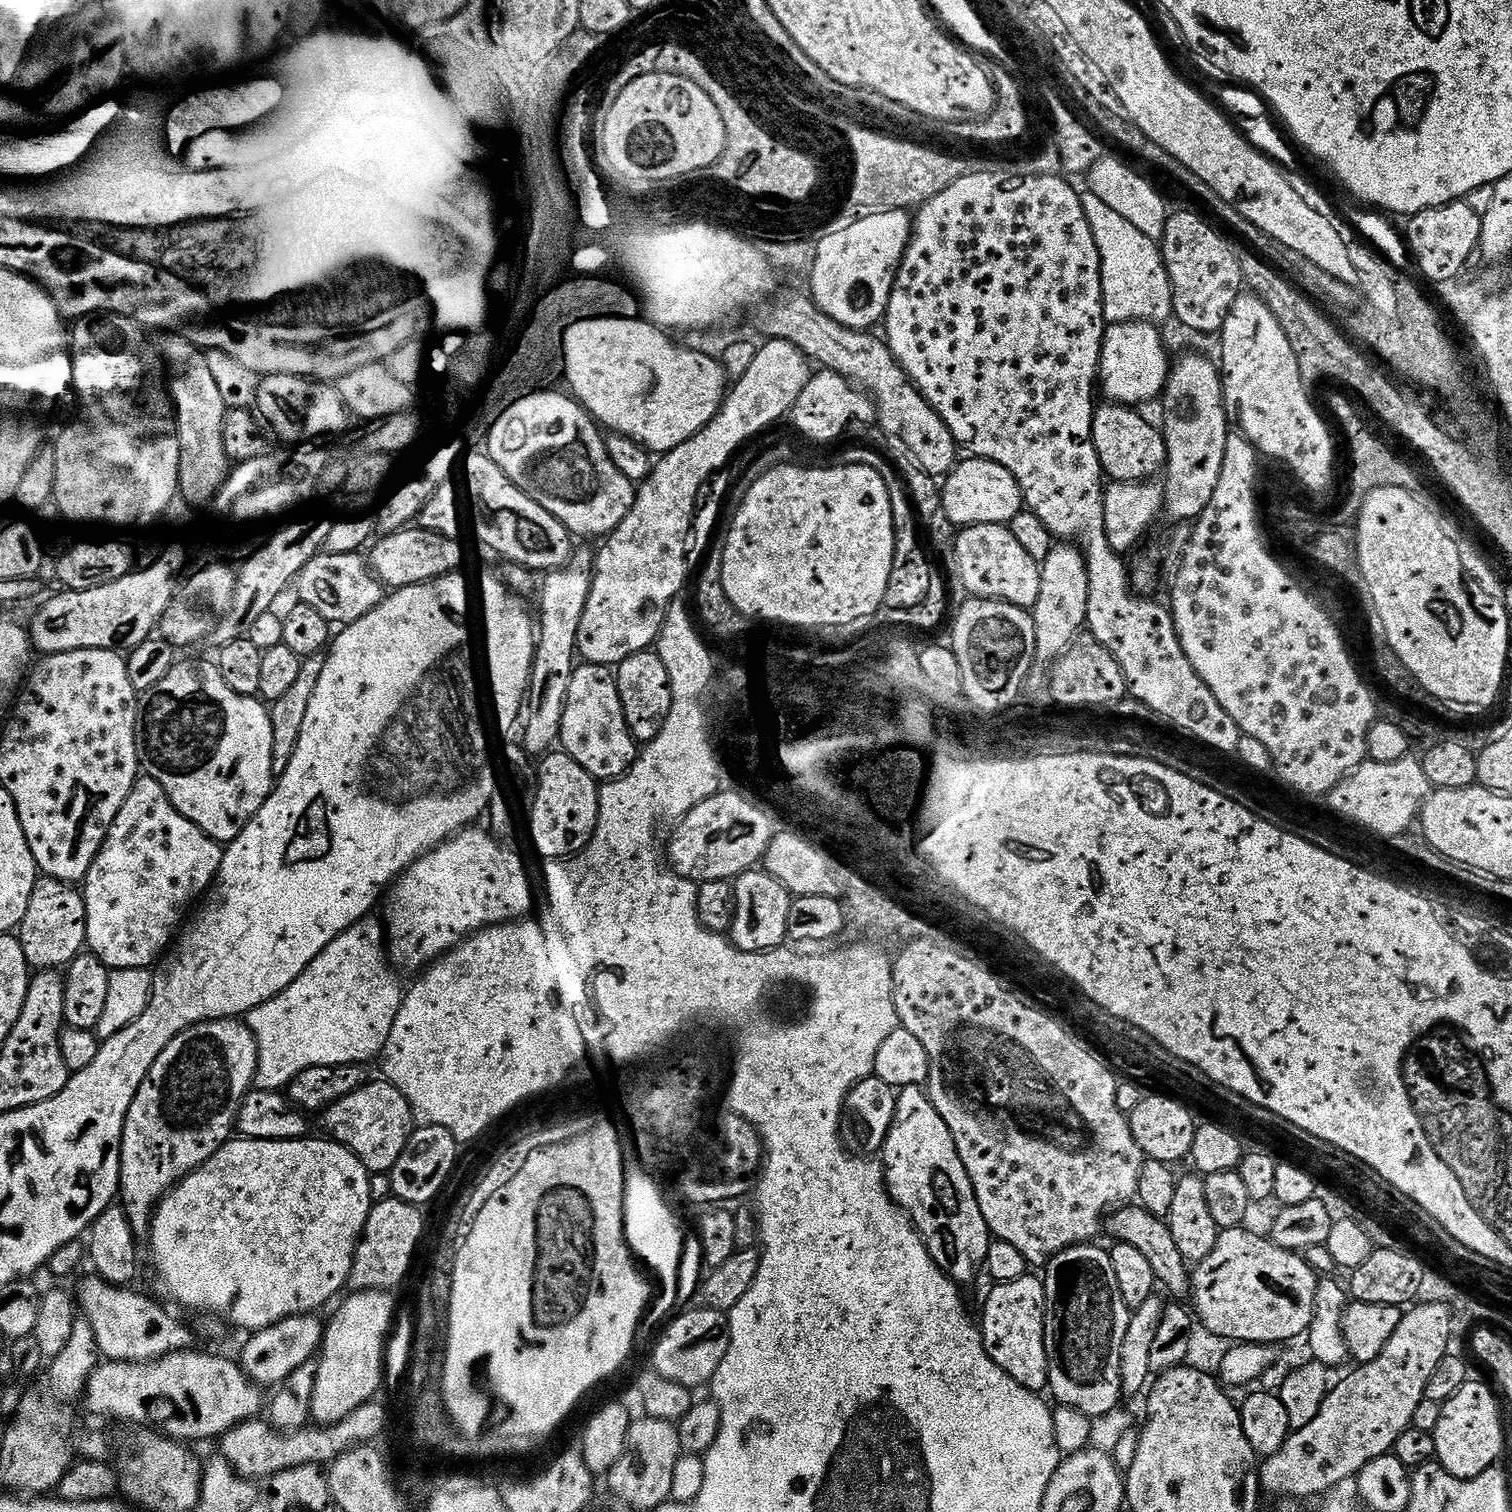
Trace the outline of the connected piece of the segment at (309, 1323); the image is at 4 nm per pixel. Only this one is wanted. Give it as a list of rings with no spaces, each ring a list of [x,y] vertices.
[[[316,1314],[291,1316],[275,1328],[266,1328],[263,1332],[255,1333],[249,1339],[252,1341],[245,1343],[242,1348],[242,1367],[249,1380],[257,1386],[280,1386],[307,1360],[313,1359],[321,1347],[326,1327],[325,1321],[320,1321],[318,1317]]]

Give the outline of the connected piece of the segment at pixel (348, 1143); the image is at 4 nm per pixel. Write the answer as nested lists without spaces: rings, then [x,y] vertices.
[[[383,1083],[368,1084],[340,1101],[337,1099],[329,1103],[323,1113],[327,1135],[337,1144],[352,1149],[372,1174],[387,1173],[394,1167],[414,1131],[412,1107],[408,1105],[408,1099],[395,1084]]]

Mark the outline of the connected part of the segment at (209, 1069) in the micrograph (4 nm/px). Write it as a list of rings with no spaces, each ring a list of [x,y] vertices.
[[[225,1018],[189,1024],[160,1051],[150,1066],[150,1074],[142,1082],[128,1111],[120,1147],[118,1196],[121,1201],[124,1199],[122,1207],[132,1223],[133,1233],[147,1233],[154,1209],[170,1186],[204,1165],[233,1135],[240,1106],[254,1080],[254,1074],[248,1071],[248,1052],[244,1052],[244,1041],[250,1034],[249,1025],[244,1022],[240,1018]]]

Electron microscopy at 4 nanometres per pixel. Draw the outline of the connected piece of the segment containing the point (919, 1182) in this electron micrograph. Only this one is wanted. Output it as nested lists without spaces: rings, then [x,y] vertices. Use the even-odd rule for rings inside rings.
[[[911,1084],[899,1089],[896,1098],[896,1118],[888,1130],[882,1149],[882,1163],[886,1169],[886,1183],[893,1200],[912,1218],[916,1231],[924,1237],[928,1251],[933,1260],[956,1281],[965,1286],[976,1276],[976,1267],[985,1263],[990,1233],[986,1226],[986,1218],[982,1218],[982,1210],[978,1210],[978,1198],[974,1194],[974,1186],[970,1182],[970,1174],[966,1174],[966,1166],[962,1166],[962,1158],[956,1149],[954,1134],[950,1134],[950,1126],[938,1114],[931,1095],[921,1085]]]

